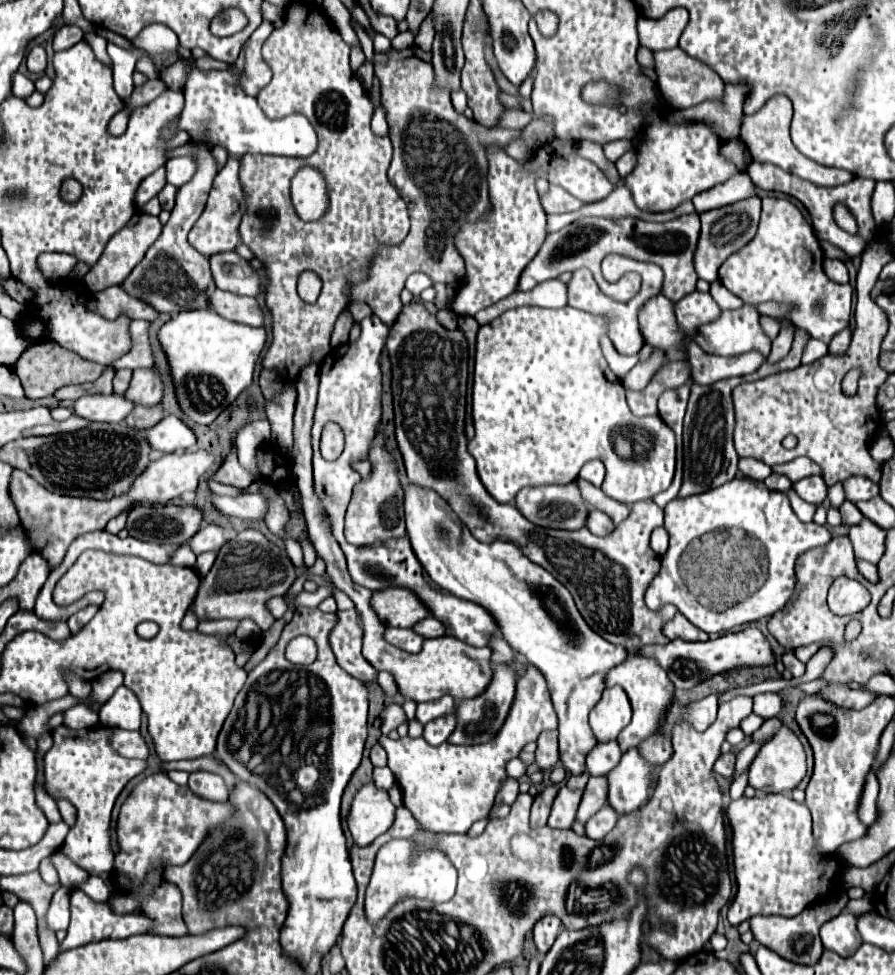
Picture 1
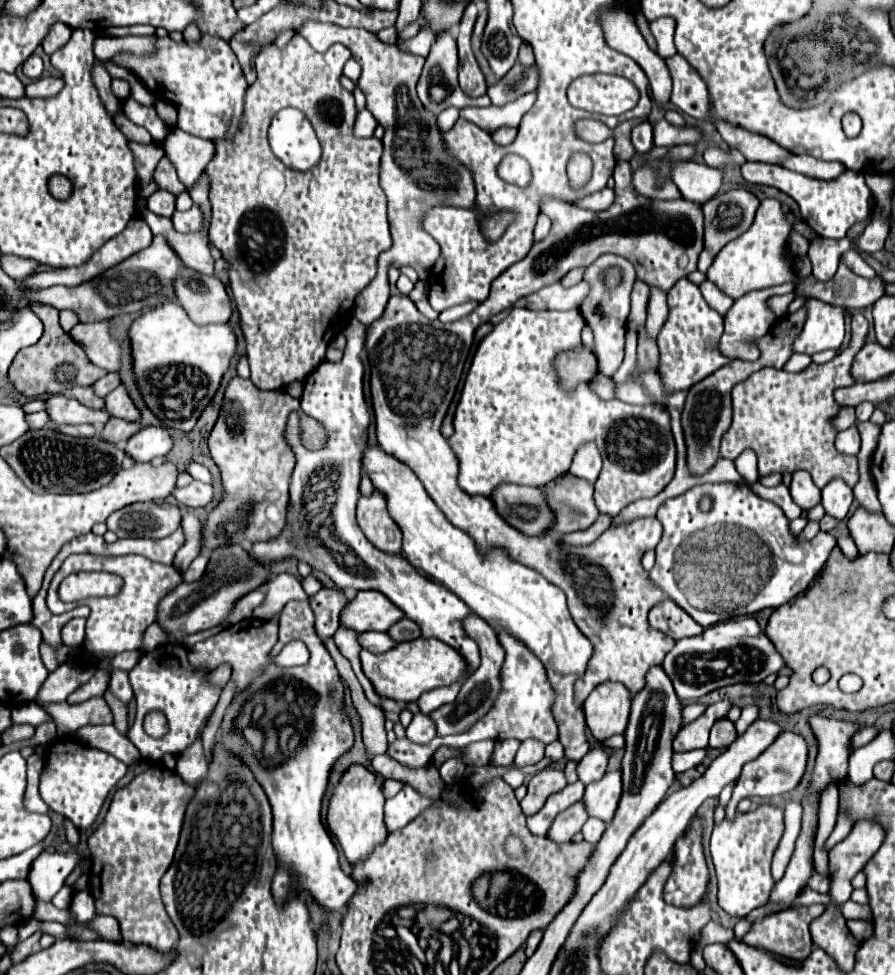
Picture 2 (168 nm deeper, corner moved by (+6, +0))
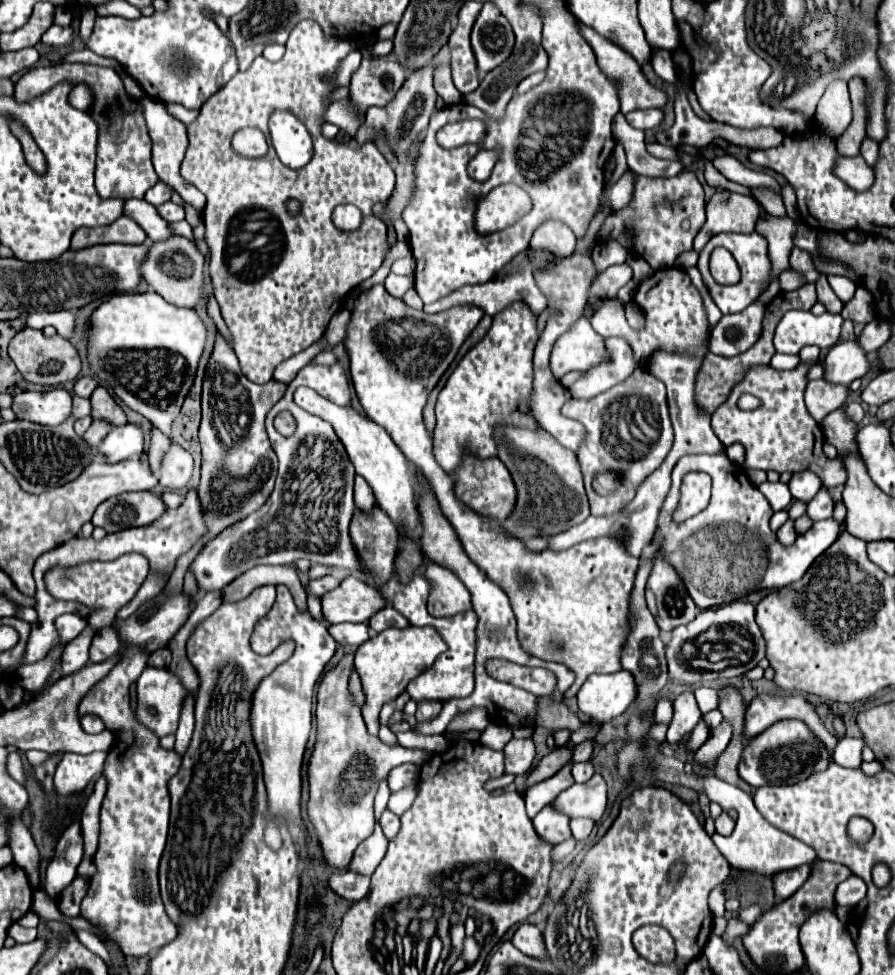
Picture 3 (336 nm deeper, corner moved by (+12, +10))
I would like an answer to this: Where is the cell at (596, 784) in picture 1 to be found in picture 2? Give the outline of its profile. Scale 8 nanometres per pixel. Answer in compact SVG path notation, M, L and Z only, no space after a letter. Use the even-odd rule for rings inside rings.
M576 802L568 810L564 810L556 816L556 820L550 826L546 836L554 842L570 842L572 836L582 830L586 820L588 820L588 812L584 810L584 802Z

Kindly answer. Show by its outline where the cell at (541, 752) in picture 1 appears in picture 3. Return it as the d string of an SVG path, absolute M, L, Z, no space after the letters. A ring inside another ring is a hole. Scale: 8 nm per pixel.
M512 738L506 744L504 754L506 754L504 774L514 774L514 776L526 774L532 766L532 760L534 760L534 742L530 738L526 738L526 740Z

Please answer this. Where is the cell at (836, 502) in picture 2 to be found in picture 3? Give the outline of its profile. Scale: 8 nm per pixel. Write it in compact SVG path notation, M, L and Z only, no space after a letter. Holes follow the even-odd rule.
M822 488L822 490L808 502L806 516L808 516L812 522L818 522L818 520L830 518L830 516L832 516L832 510L834 510L834 500L832 500L830 494L826 492L826 488Z

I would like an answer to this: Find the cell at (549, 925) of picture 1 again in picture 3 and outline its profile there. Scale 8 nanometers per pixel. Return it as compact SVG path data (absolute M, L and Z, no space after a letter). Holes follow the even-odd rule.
M524 922L512 936L512 944L526 956L530 958L546 958L546 950L544 950L544 940L542 940L542 932L534 926Z

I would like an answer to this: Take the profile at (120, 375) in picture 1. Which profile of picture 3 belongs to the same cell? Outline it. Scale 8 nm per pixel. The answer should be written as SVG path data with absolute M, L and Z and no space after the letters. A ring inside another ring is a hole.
M84 376L84 378L80 378L80 380L74 384L74 394L80 396L80 398L88 398L88 396L94 392L96 386L98 386L98 384L96 384L94 378Z

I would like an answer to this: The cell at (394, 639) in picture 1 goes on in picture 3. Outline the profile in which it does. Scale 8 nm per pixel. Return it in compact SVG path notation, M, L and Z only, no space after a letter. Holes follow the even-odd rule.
M334 624L328 632L342 646L360 646L370 638L368 624Z

